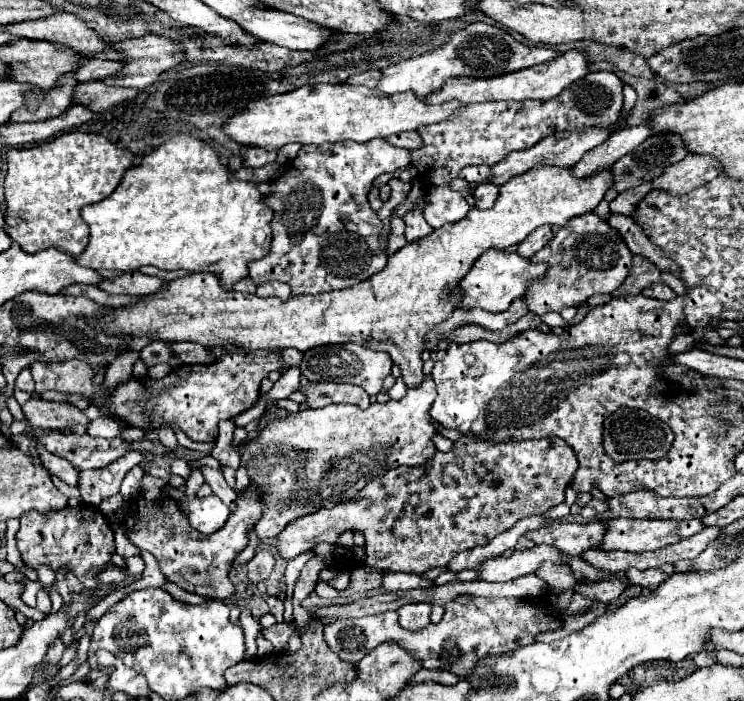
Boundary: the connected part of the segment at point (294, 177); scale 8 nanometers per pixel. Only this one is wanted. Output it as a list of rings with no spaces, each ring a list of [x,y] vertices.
[[[374,138],[372,142],[364,144],[346,140],[330,146],[304,146],[298,156],[280,172],[280,176],[270,182],[270,194],[264,196],[264,200],[274,210],[274,218],[270,222],[272,244],[268,256],[248,264],[248,276],[252,276],[254,284],[264,284],[270,280],[284,282],[292,288],[292,294],[320,294],[356,286],[358,282],[380,272],[388,262],[386,234],[382,234],[382,222],[378,220],[376,212],[370,210],[366,196],[376,176],[394,172],[408,164],[410,152],[406,148],[392,146],[382,138]]]

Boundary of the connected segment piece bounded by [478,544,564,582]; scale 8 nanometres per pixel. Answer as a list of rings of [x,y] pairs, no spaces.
[[[542,544],[542,546],[534,546],[530,550],[524,550],[524,552],[514,550],[512,556],[508,556],[508,558],[498,556],[498,558],[486,560],[478,568],[478,580],[508,582],[508,580],[514,580],[518,576],[532,574],[540,566],[540,562],[544,562],[544,560],[564,564],[564,558],[562,558],[560,550],[556,550],[554,546],[544,546]]]

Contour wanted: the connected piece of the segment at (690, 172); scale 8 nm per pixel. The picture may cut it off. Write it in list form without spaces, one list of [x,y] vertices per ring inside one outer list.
[[[688,154],[684,160],[676,162],[674,166],[664,168],[660,178],[652,180],[652,190],[660,190],[672,196],[682,196],[700,188],[706,182],[712,182],[720,174],[720,166],[712,156],[698,156]]]

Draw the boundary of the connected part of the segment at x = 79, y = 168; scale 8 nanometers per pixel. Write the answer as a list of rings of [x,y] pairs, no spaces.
[[[66,132],[50,142],[32,148],[12,148],[6,154],[6,234],[20,244],[28,254],[40,252],[44,248],[56,246],[62,252],[78,256],[88,246],[88,226],[80,216],[80,208],[86,204],[100,202],[108,198],[120,184],[124,172],[134,164],[134,154],[130,150],[118,148],[110,140],[98,134],[86,132]]]

